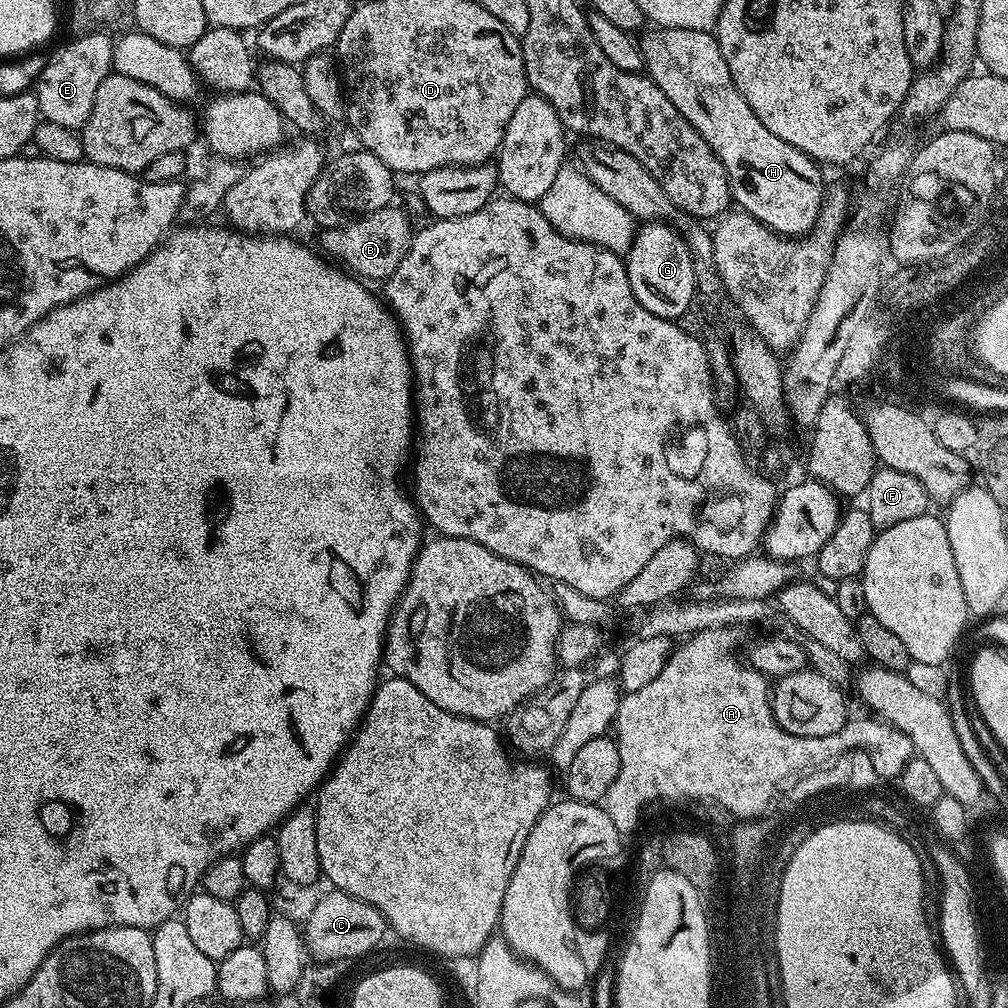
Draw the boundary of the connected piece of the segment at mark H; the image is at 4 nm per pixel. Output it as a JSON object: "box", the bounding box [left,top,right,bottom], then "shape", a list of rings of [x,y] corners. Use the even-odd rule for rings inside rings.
{"box":[638,26,826,238],"shape":[[[652,26],[648,29],[650,29],[649,32],[644,37],[641,35],[638,40],[644,59],[643,71],[649,80],[656,83],[658,90],[662,90],[662,94],[666,94],[666,98],[670,98],[670,102],[674,102],[674,110],[678,110],[678,114],[682,114],[682,118],[686,118],[686,122],[690,122],[690,126],[694,126],[694,130],[698,130],[698,134],[702,134],[702,138],[708,143],[710,150],[720,159],[728,175],[728,185],[732,191],[735,207],[739,211],[750,213],[754,219],[765,224],[771,232],[777,232],[779,236],[799,238],[811,232],[820,213],[820,203],[823,202],[826,195],[826,183],[824,184],[824,176],[820,173],[823,171],[818,167],[816,161],[808,157],[802,150],[790,146],[790,142],[782,142],[782,138],[770,134],[770,130],[766,130],[766,126],[762,126],[762,118],[758,118],[758,114],[754,114],[754,110],[750,110],[750,102],[746,102],[746,98],[742,98],[738,86],[734,86],[734,78],[730,78],[730,66],[726,66],[726,58],[722,58],[722,50],[718,46],[715,35],[702,30],[682,30],[681,28],[661,28],[659,26]]]}

